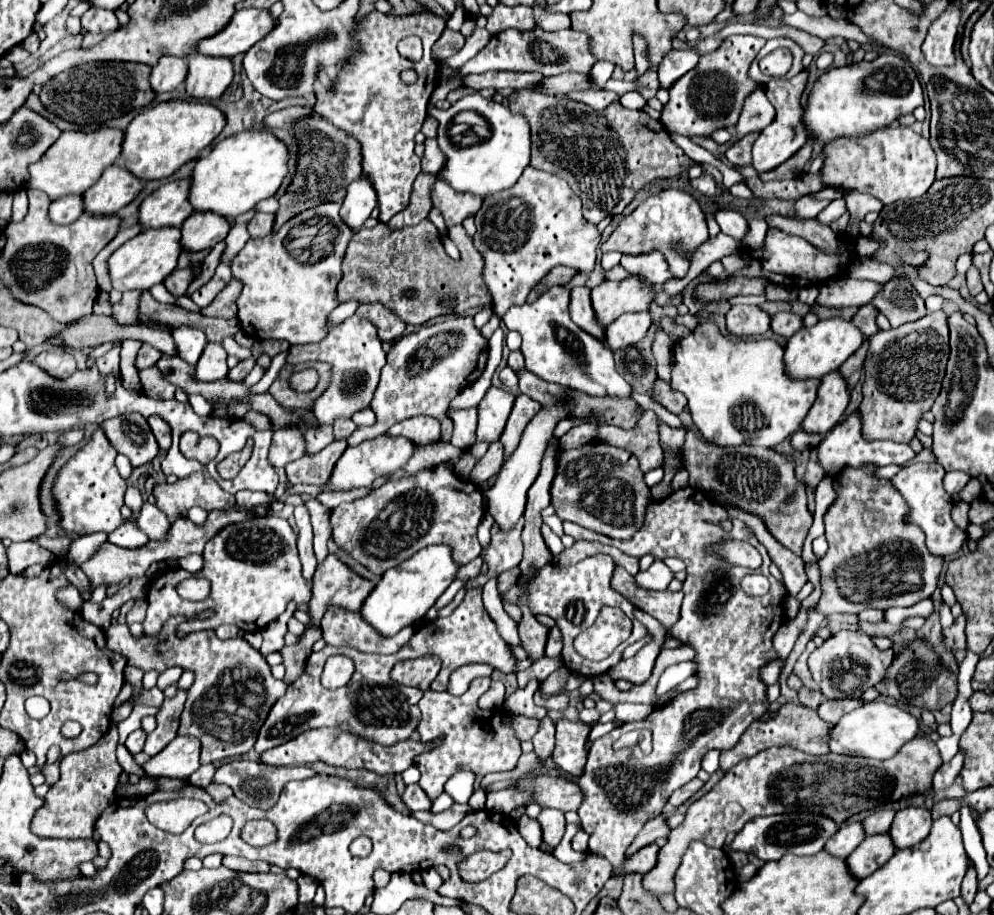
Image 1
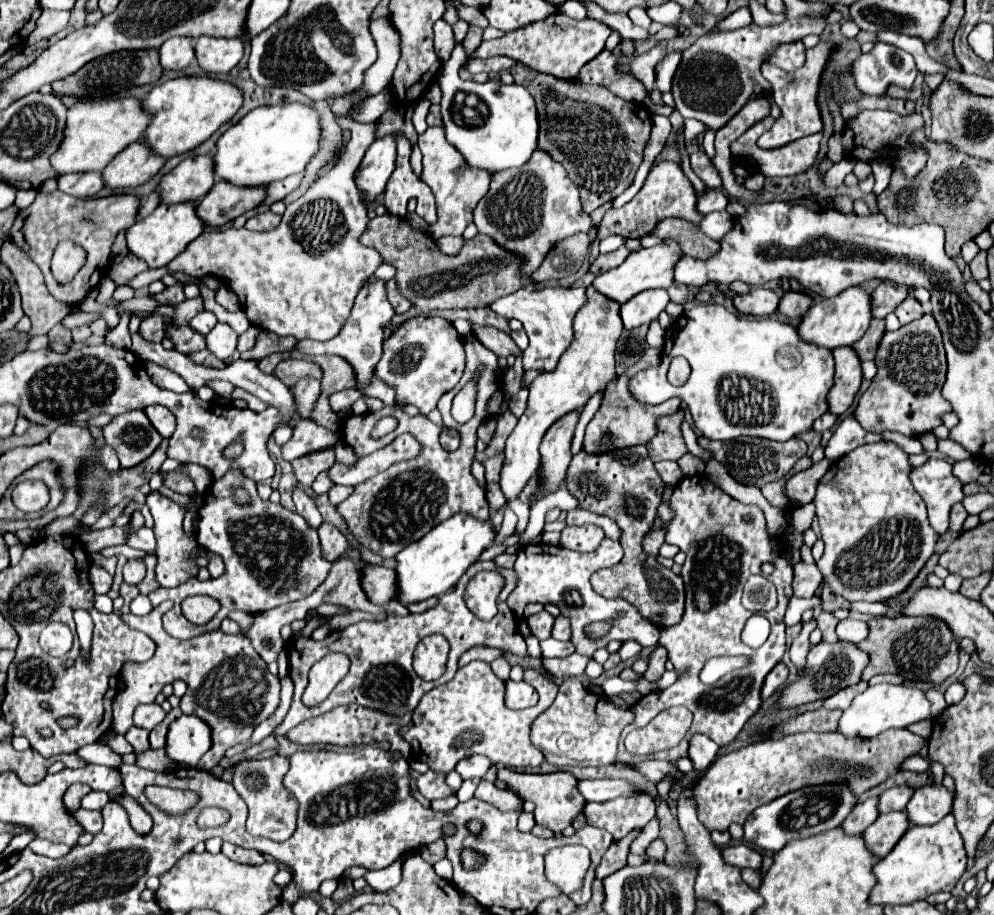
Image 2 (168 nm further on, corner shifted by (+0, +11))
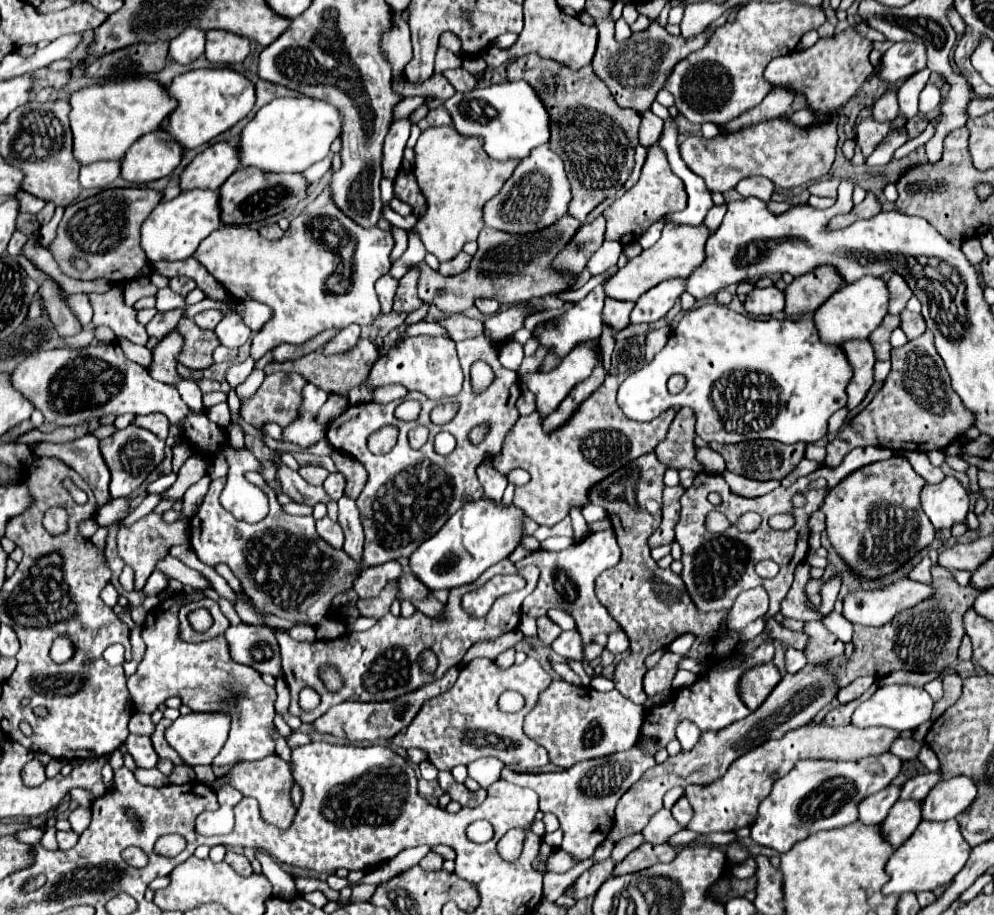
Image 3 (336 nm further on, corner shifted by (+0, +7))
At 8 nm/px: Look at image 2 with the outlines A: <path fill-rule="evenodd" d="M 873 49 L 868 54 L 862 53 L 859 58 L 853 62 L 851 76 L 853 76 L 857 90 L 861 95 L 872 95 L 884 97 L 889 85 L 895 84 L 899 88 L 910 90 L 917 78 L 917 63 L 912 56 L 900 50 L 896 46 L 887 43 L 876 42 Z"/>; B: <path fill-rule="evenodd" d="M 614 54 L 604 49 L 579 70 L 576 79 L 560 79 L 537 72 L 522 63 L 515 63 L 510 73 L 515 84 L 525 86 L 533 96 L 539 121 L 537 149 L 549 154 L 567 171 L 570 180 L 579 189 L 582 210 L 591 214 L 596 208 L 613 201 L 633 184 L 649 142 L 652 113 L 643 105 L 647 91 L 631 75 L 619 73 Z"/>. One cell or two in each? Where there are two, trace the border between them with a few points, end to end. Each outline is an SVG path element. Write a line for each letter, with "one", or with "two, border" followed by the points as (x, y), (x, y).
A: one
B: two, border (575, 80), (581, 83), (604, 86), (625, 99), (642, 103)

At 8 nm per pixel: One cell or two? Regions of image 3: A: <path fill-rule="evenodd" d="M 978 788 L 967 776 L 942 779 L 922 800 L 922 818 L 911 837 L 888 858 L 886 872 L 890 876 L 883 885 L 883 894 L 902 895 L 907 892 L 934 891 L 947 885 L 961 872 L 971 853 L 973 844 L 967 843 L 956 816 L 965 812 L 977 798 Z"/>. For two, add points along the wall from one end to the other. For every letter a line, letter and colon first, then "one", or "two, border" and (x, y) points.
A: two, border (955, 818), (952, 817), (945, 820), (923, 819)

